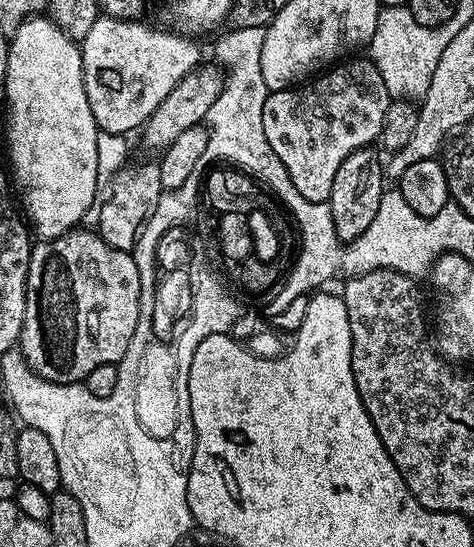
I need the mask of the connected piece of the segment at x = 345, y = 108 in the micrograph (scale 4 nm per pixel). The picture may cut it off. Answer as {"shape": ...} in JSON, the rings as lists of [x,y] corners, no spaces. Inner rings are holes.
{"shape":[[[356,58],[342,61],[304,84],[272,91],[263,104],[267,144],[283,160],[299,196],[307,196],[312,202],[328,202],[339,164],[351,152],[372,147],[381,137],[383,116],[391,101],[387,84],[383,84],[383,76],[372,60]]]}

